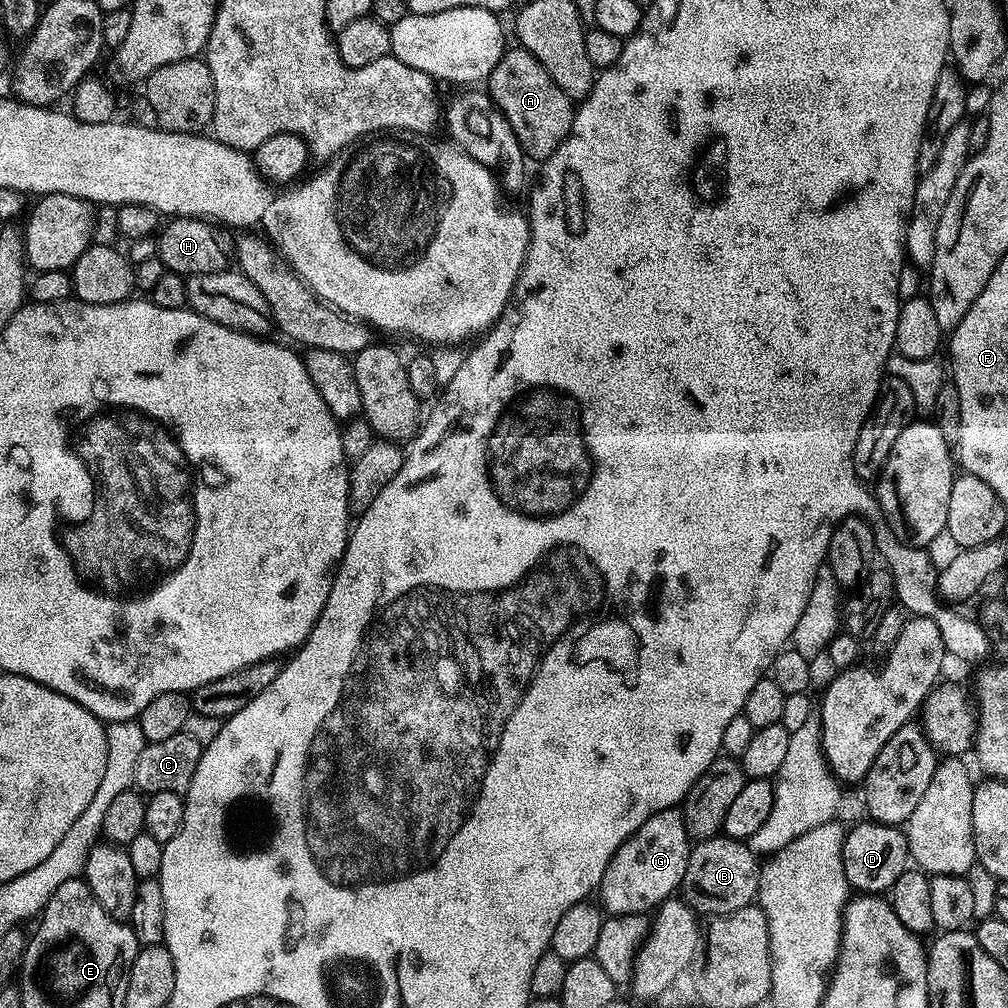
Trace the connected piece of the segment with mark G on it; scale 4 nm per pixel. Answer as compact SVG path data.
M679 807L667 808L654 814L610 858L606 874L598 889L599 903L605 913L621 916L622 914L648 914L660 907L672 892L681 887L686 874L686 862L692 852L692 844L686 830L683 811Z

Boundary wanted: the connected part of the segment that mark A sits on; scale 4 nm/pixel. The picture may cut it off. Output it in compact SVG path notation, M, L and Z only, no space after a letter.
M519 46L509 47L504 57L494 66L486 81L486 91L496 103L496 108L510 122L525 157L532 156L537 162L543 162L562 146L570 134L574 115L574 102L546 74L542 62L531 56Z

